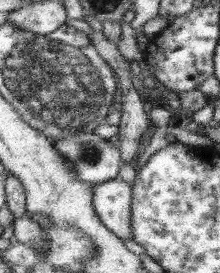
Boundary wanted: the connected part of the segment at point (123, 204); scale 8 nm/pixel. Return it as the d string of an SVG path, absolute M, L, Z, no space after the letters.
M116 178L95 184L92 192L92 205L100 221L117 234L117 237L133 239L130 226L132 185Z

